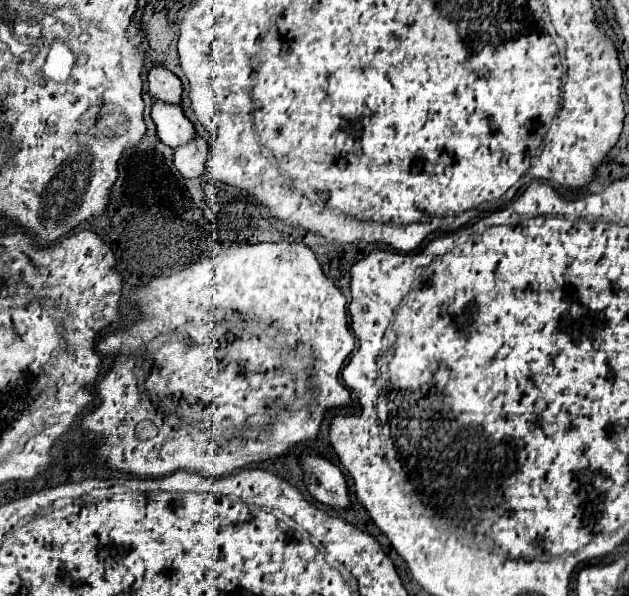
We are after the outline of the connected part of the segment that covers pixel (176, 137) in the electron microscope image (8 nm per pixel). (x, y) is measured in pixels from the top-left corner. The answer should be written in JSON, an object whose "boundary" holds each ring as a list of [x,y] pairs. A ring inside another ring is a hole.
{"boundary":[[[153,103],[151,117],[157,125],[157,135],[159,139],[171,147],[177,149],[181,145],[187,145],[189,141],[195,139],[195,127],[191,121],[183,115],[181,107],[169,105],[169,103]]]}

